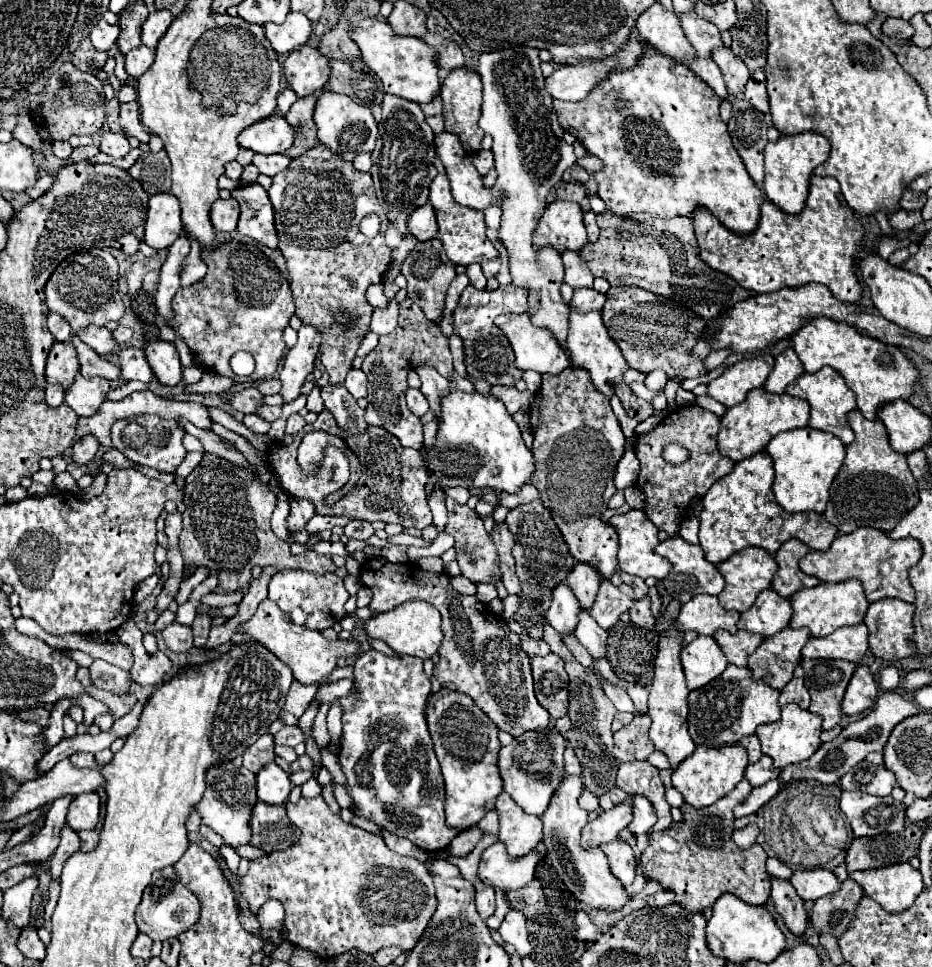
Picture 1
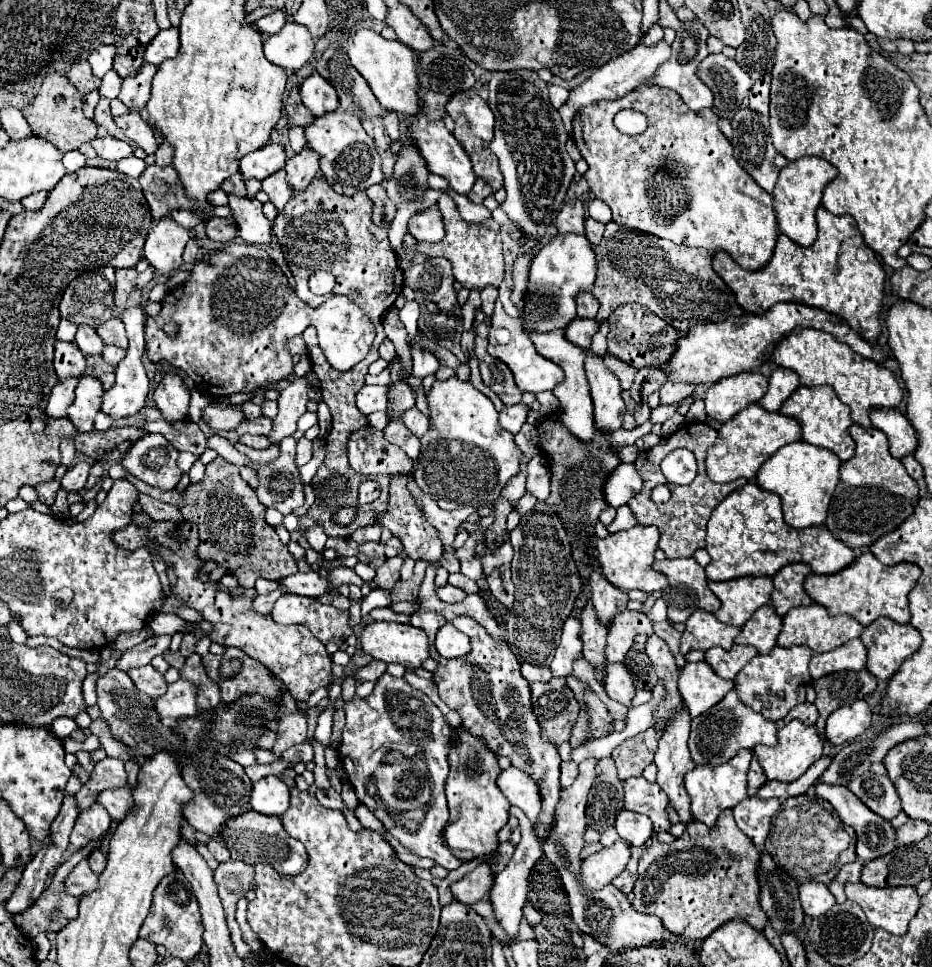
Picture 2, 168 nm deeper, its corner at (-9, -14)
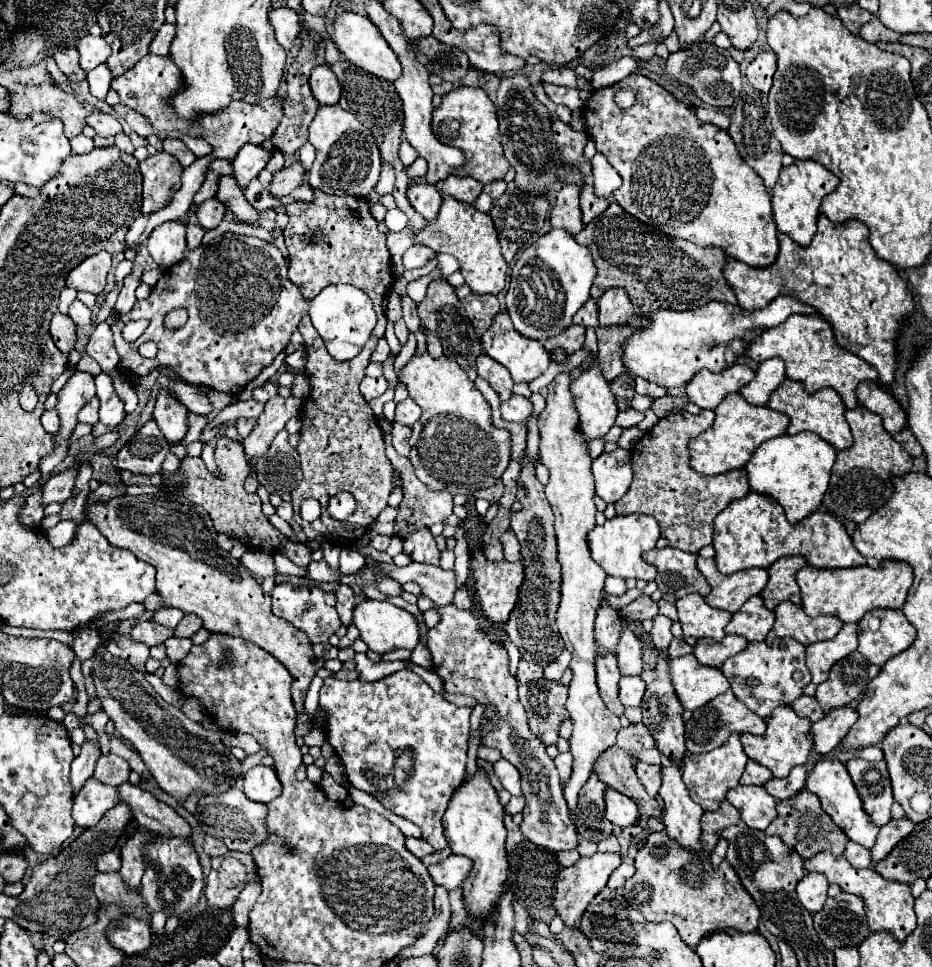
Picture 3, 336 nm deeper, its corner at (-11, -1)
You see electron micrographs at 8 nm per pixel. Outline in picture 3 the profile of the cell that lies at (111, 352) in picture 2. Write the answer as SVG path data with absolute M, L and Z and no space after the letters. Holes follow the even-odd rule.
M105 321L95 327L95 331L87 343L87 355L93 357L105 373L117 373L119 355L113 347L111 327Z

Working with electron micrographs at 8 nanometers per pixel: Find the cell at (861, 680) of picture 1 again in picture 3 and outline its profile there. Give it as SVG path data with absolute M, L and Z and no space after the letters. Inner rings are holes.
M839 707L825 715L821 721L813 723L809 731L813 739L813 751L819 755L827 755L829 751L833 751L847 735L847 731L855 725L855 721L857 721L855 709Z

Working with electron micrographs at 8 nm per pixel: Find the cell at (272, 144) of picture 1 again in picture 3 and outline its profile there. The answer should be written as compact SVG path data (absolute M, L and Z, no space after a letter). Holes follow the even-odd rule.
M245 145L237 157L233 159L231 167L233 167L233 177L237 181L237 185L241 189L245 189L249 185L251 179L255 179L261 169L267 165L271 153L259 145Z

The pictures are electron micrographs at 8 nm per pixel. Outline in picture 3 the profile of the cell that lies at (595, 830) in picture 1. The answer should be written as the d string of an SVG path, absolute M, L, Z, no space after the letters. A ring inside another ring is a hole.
M595 853L593 857L581 857L573 867L567 867L559 873L557 885L555 885L555 895L553 895L553 909L557 911L557 915L563 919L563 923L573 929L577 927L577 923L581 921L585 909L589 907L589 903L593 901L593 897L597 893L601 893L601 889L607 885L609 875L621 865L621 857L613 855L613 853Z

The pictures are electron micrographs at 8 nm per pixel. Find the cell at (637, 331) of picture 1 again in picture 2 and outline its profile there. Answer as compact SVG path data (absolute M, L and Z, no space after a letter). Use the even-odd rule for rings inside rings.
M623 304L615 312L611 312L611 332L607 336L609 354L627 362L635 370L641 368L663 368L667 366L671 352L675 352L675 342L681 338L679 330L669 326L663 318L647 310L647 306L639 304Z

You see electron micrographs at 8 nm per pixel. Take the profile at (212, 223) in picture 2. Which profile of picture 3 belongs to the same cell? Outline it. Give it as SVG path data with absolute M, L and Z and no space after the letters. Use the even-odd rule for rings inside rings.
M207 199L197 207L197 219L203 229L215 229L225 215L225 205L217 199Z

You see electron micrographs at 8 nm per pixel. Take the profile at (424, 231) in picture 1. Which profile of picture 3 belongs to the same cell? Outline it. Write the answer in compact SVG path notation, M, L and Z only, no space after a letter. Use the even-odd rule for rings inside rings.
M413 183L407 189L407 197L413 205L413 209L423 215L427 221L433 221L441 207L441 195L437 193L435 185L429 183Z

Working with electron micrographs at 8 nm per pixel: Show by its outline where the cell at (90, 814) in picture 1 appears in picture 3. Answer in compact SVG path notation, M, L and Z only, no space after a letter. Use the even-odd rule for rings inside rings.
M89 777L81 793L73 799L73 819L79 827L87 829L95 825L113 805L119 803L119 793L115 787Z

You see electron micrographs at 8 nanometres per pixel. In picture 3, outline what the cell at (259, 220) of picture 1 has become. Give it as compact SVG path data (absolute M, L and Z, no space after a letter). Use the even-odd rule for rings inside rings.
M225 175L225 177L219 177L219 187L217 187L217 199L241 221L245 223L251 223L251 221L257 221L259 213L245 201L245 195L243 195L243 189L237 189L237 183L231 175Z

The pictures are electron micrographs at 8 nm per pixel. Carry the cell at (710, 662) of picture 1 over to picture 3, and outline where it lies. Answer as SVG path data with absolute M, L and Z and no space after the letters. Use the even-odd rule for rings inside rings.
M693 653L671 659L669 677L677 693L677 699L689 711L699 709L701 705L729 689L729 681L721 677L721 671L699 665Z

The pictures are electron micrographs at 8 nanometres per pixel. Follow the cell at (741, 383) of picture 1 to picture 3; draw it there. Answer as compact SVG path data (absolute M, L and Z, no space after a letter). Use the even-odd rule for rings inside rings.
M733 365L721 373L697 373L697 377L691 377L691 381L685 383L685 395L701 409L715 409L725 395L739 391L753 375L755 371L747 365Z

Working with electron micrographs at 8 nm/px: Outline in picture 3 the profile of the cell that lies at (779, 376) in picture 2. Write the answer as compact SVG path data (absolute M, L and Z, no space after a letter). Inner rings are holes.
M777 357L767 359L757 367L753 381L749 381L749 385L745 385L745 389L741 389L739 393L751 405L765 405L769 401L769 395L777 389L777 385L783 379L785 379L785 363Z

